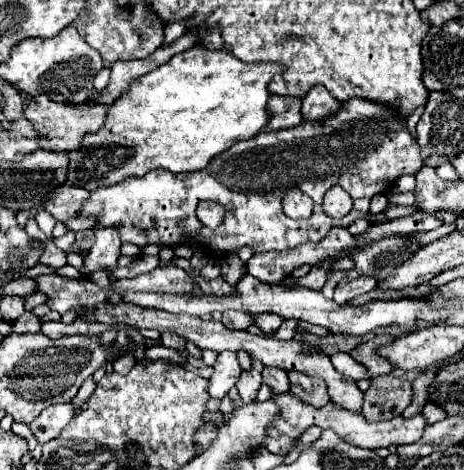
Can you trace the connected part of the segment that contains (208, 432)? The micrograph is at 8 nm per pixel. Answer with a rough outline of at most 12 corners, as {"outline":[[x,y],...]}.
{"outline":[[212,422],[200,428],[196,438],[198,452],[216,436]]}

